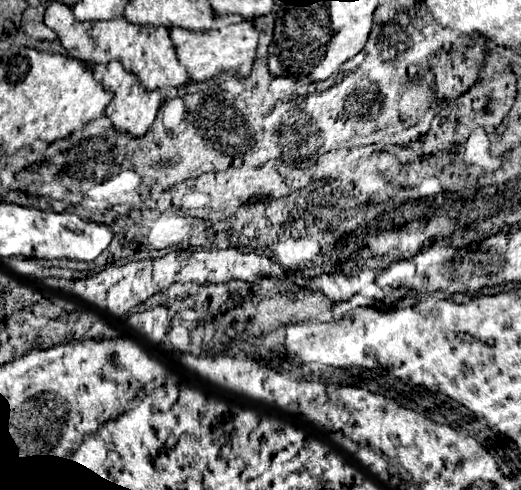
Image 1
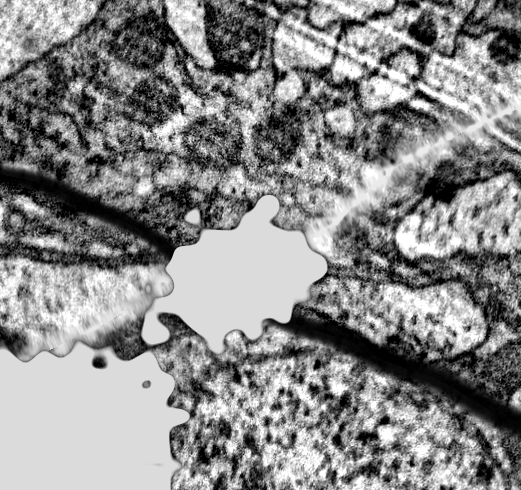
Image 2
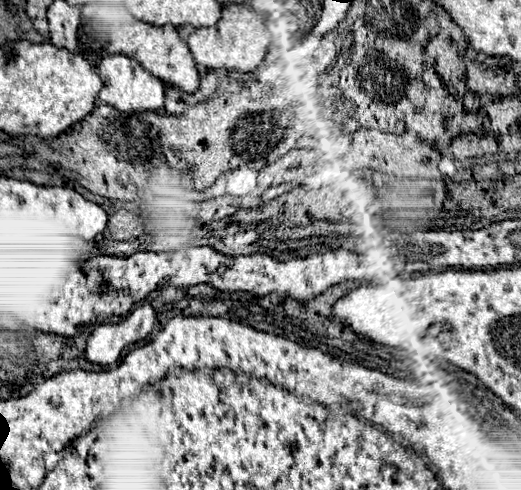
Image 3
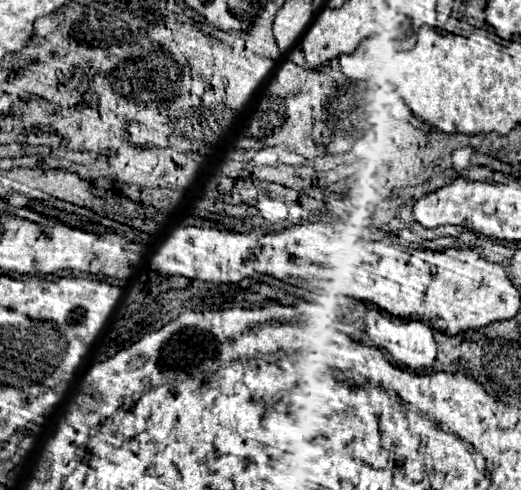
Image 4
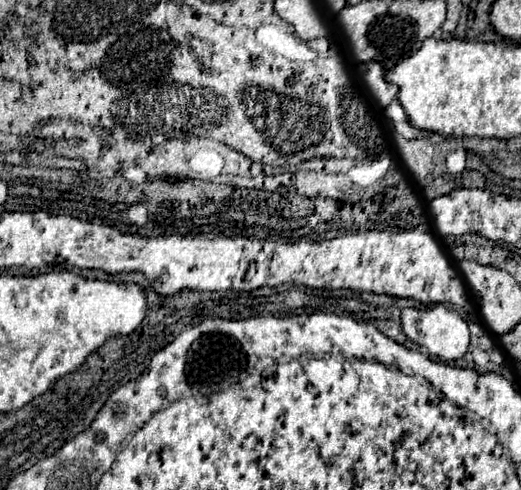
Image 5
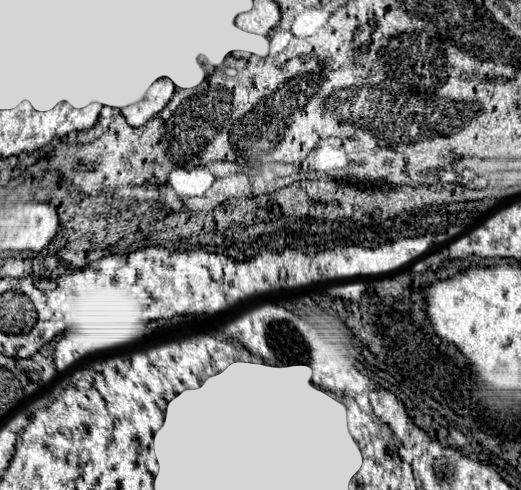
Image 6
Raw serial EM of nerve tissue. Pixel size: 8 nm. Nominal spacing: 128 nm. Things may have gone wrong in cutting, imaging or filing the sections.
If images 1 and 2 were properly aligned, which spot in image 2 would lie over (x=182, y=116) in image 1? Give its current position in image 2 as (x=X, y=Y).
(x=334, y=111)

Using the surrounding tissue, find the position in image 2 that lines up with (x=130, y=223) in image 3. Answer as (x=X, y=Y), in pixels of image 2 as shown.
(x=375, y=241)

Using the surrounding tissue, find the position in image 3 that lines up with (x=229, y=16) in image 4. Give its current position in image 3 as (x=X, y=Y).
(x=313, y=7)

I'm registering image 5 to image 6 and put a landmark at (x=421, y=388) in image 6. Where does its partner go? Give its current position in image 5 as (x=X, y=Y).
(x=95, y=397)

